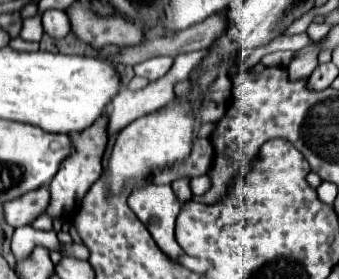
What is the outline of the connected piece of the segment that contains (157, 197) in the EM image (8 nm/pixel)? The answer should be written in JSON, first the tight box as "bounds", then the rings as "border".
{"bounds":[128,185,184,259],"border":[[[146,185],[146,189],[130,193],[128,205],[136,213],[136,217],[150,229],[154,241],[168,257],[178,259],[180,255],[184,255],[174,237],[176,217],[182,209],[182,201],[176,199],[170,185]]]}

